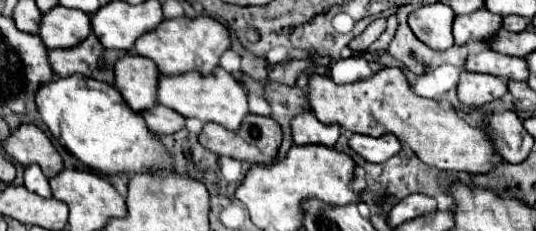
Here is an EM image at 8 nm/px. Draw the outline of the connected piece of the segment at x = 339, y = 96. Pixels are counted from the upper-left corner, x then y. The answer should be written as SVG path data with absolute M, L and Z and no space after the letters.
M382 68L370 78L356 80L352 84L336 84L330 76L310 74L306 98L310 100L312 112L322 124L340 124L354 134L368 136L392 132L428 166L452 172L484 174L498 164L494 142L482 128L470 126L456 108L446 110L440 106L440 102L414 94L400 68Z

